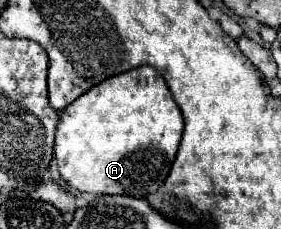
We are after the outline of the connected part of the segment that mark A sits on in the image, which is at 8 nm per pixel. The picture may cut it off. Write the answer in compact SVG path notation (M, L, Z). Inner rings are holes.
M137 67L109 77L61 111L55 159L69 187L95 195L147 197L155 193L175 161L183 135L183 115L153 67Z

